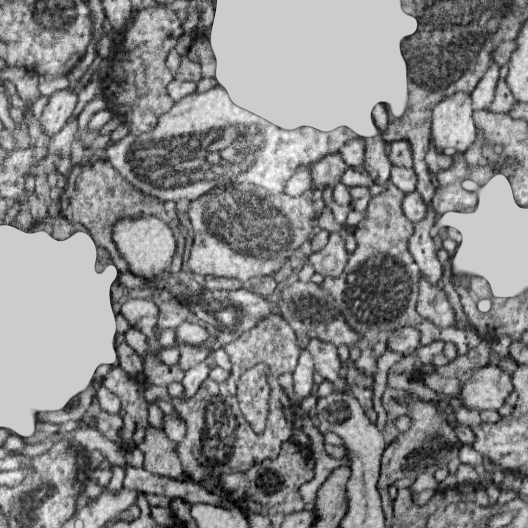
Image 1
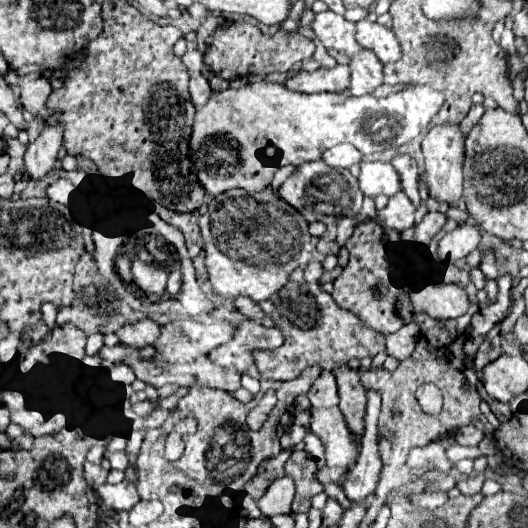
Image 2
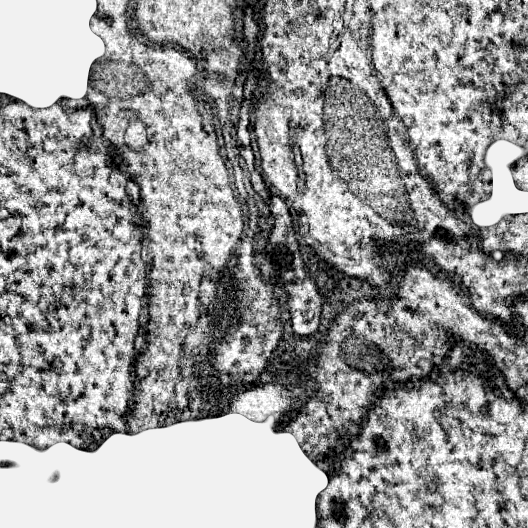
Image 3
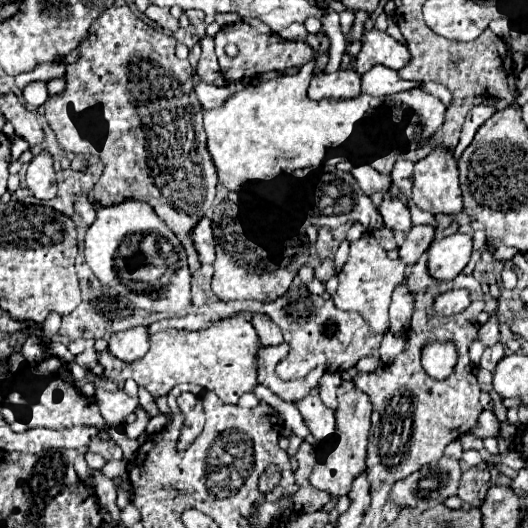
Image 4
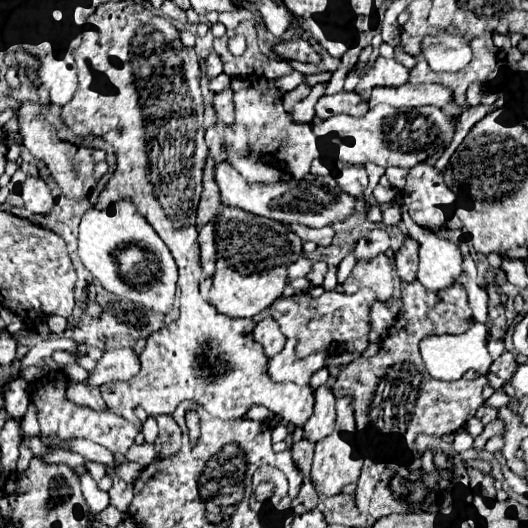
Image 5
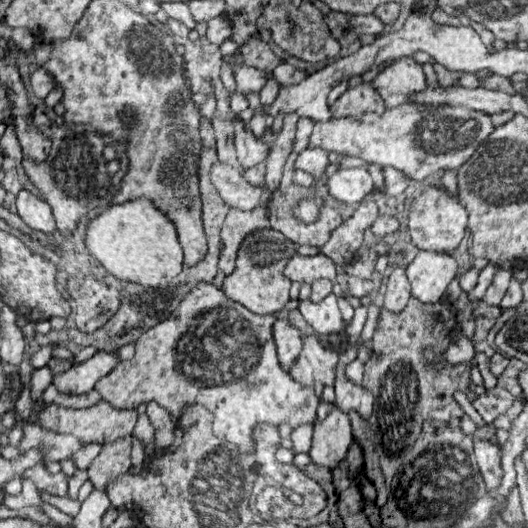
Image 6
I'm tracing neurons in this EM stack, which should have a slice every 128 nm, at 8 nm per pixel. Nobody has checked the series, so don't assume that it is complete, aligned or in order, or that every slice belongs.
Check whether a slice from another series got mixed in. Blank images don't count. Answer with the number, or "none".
3

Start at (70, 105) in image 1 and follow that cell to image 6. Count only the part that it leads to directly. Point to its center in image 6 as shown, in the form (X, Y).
(35, 213)

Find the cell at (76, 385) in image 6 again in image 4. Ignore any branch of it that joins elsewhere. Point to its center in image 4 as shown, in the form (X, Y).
(130, 347)

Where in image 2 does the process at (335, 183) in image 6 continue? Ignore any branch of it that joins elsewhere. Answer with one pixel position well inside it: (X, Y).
(376, 178)

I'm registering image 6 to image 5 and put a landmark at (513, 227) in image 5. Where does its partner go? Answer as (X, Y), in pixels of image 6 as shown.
(519, 236)

